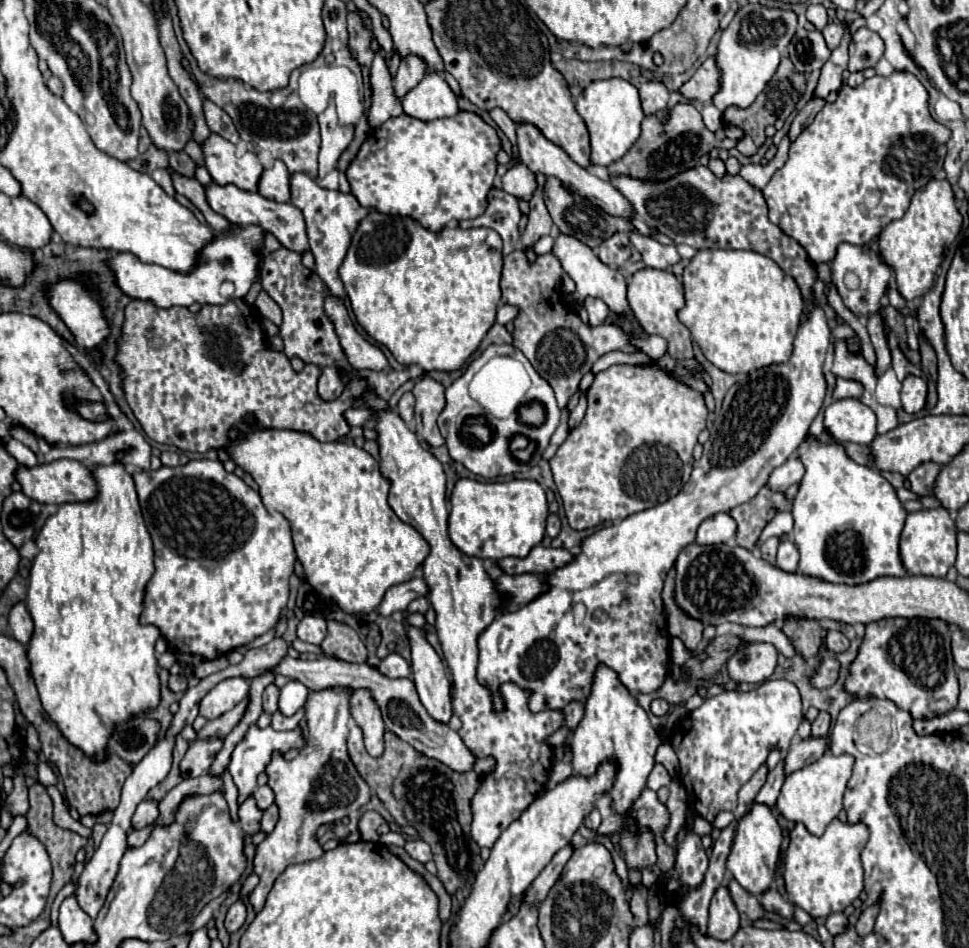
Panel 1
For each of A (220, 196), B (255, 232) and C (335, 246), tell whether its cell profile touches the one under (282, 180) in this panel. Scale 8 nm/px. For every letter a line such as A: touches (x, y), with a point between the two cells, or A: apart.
A: touches (272, 200)
B: apart
C: touches (290, 188)

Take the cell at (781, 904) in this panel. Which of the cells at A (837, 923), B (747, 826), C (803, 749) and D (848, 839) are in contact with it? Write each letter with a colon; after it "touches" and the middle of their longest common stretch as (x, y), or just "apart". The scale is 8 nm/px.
A: apart
B: touches (765, 891)
C: apart
D: touches (789, 901)

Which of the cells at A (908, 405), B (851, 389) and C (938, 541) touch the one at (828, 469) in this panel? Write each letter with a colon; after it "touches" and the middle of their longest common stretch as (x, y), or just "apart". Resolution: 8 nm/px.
A: apart
B: apart
C: touches (899, 549)

